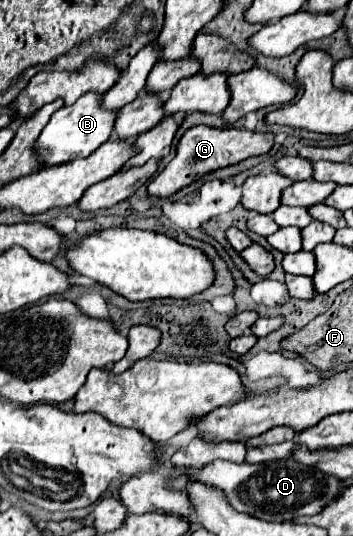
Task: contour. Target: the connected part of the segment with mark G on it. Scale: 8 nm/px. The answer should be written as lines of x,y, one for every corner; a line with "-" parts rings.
193,126
189,128
183,138
179,140
175,158
149,182
149,196
167,198
175,194
179,188
191,184
199,176
237,164
251,156
267,154
273,148
273,134
271,132
251,132
245,128
211,128
211,126

